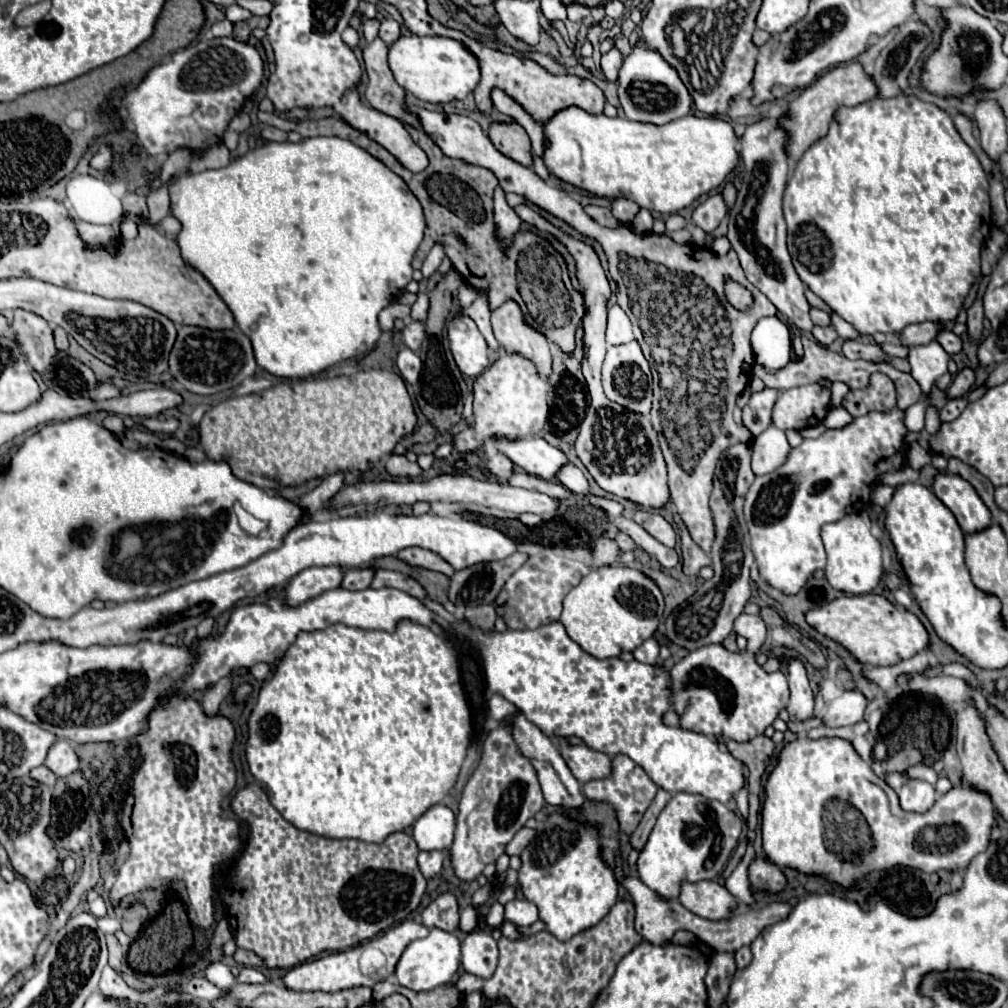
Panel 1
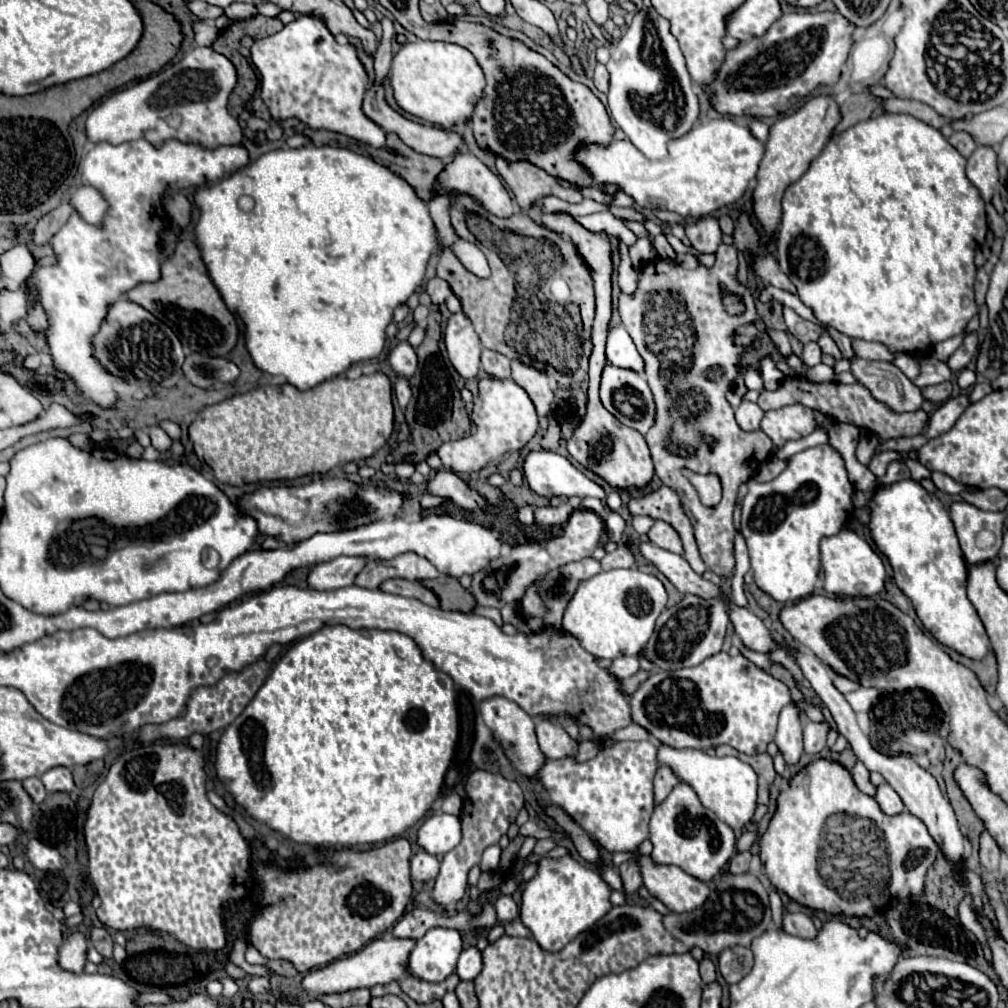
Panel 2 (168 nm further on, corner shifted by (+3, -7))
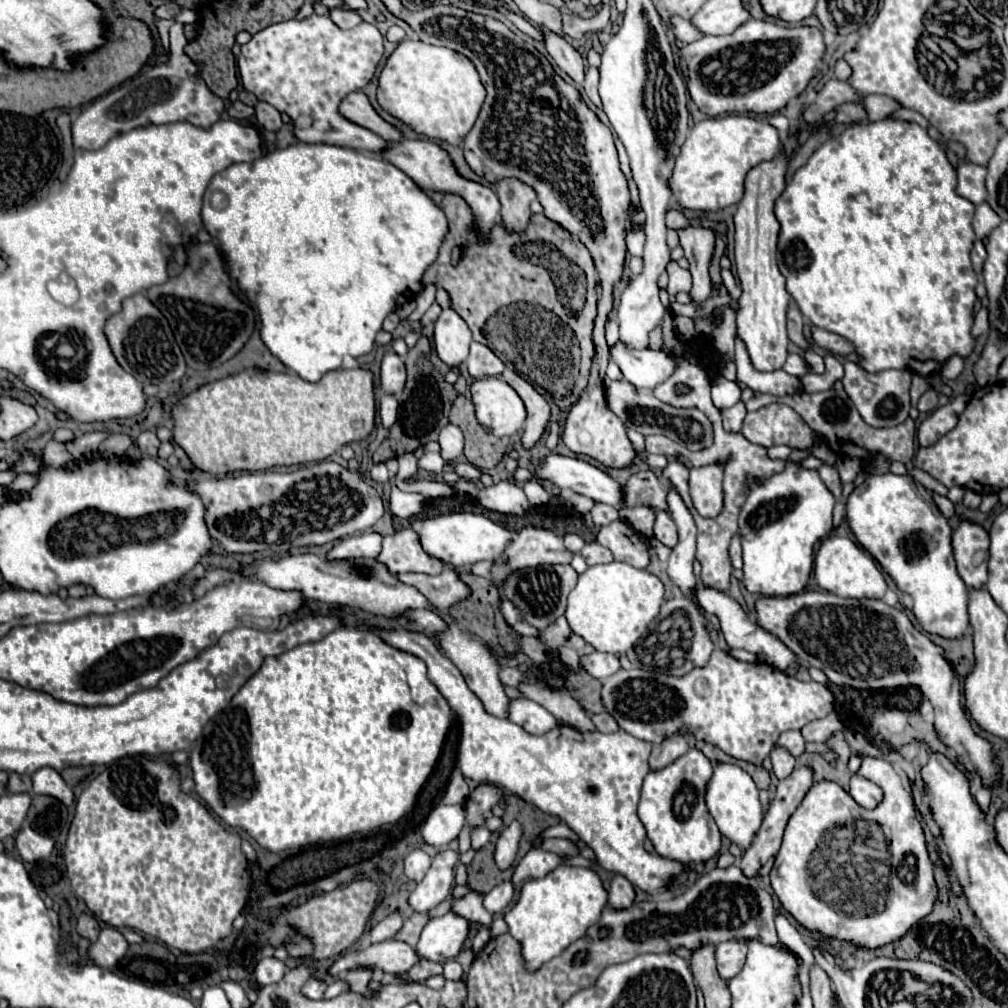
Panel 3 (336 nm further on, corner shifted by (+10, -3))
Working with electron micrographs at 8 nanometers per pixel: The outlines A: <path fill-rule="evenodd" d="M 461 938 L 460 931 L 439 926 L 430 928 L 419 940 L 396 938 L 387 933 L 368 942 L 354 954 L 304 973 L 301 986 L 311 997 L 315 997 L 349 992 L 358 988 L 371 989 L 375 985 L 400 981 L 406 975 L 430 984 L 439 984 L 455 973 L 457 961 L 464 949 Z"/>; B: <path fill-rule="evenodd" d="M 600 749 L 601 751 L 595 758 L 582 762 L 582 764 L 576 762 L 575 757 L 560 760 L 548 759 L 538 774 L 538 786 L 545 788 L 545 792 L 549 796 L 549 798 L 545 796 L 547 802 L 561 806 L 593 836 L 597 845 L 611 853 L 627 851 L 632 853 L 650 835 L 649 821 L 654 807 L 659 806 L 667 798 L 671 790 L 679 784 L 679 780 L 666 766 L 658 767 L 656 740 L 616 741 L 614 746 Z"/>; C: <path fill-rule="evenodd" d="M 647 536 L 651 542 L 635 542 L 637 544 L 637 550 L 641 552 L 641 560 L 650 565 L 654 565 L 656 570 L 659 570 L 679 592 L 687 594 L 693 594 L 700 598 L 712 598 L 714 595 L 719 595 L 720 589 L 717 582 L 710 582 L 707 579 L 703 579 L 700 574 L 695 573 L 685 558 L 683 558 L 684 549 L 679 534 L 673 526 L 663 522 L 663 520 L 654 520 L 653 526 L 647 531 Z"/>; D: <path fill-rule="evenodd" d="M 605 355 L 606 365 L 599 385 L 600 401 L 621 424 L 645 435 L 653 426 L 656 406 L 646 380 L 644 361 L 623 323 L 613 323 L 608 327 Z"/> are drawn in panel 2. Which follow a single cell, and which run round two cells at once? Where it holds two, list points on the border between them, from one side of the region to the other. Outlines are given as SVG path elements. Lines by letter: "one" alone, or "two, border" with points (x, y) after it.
A: two, border (416, 940), (407, 959), (406, 969), (408, 974)
B: two, border (658, 767), (653, 777), (654, 806)
C: two, border (650, 542), (666, 549), (682, 555)
D: two, border (606, 363), (610, 362), (644, 373)

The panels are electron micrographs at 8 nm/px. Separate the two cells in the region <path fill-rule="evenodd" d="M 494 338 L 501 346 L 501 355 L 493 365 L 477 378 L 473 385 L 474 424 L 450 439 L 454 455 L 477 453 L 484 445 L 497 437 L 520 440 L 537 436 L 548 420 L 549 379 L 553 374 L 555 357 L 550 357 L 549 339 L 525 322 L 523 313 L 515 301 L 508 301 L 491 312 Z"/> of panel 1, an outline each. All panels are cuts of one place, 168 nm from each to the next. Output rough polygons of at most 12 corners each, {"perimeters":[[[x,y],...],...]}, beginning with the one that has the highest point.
{"perimeters":[[[515,301],[491,312],[503,352],[526,357],[551,378],[549,339],[525,322]],[[501,351],[473,385],[474,424],[454,455],[537,436],[549,379]]]}

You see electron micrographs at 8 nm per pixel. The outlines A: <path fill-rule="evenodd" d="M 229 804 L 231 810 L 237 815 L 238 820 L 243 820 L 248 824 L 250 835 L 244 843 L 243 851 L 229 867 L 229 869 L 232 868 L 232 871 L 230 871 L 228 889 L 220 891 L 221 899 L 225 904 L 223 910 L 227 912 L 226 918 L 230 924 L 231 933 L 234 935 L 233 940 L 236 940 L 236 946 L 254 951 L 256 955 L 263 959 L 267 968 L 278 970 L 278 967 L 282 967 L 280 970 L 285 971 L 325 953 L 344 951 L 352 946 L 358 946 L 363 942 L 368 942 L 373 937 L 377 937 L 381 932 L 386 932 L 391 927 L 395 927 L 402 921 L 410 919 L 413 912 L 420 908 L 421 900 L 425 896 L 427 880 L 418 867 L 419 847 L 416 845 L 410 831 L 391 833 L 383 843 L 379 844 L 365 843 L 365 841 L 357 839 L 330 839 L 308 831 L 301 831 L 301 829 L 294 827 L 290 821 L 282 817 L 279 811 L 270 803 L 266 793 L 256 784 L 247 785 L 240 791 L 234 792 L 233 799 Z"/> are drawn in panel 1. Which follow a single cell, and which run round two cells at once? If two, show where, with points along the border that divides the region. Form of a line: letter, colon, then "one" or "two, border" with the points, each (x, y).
A: one

